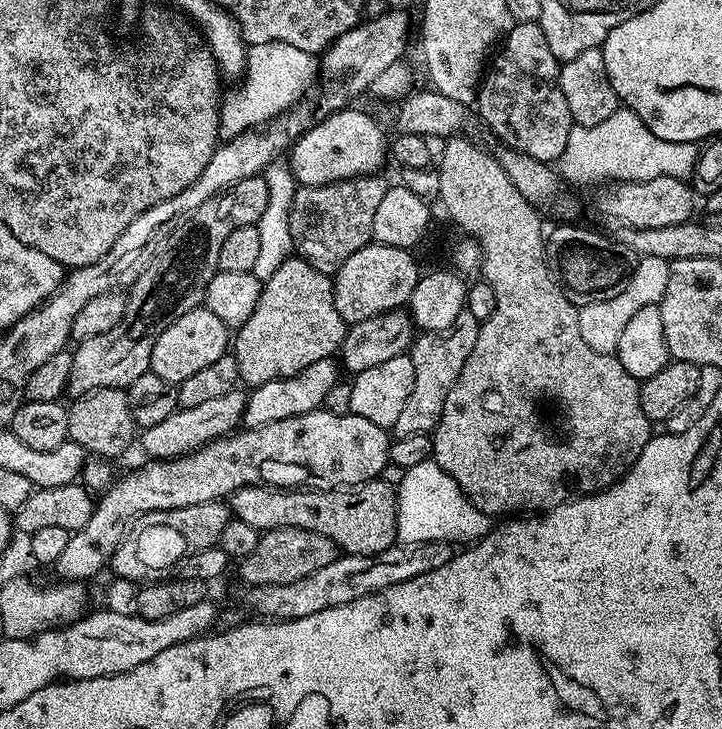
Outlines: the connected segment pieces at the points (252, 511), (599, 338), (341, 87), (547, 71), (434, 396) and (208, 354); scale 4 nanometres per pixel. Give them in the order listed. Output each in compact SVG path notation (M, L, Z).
M378 478L350 488L329 488L327 490L285 490L262 484L251 484L232 493L230 512L233 517L249 526L254 526L261 534L275 528L301 528L314 534L322 534L336 544L341 553L350 556L373 556L397 543L398 514L396 513L396 488Z
M641 256L636 261L636 268L632 272L630 282L614 298L606 298L606 302L590 302L579 305L578 330L582 330L582 338L590 350L598 350L598 354L607 356L615 353L618 346L618 337L622 330L630 323L630 318L643 310L645 306L659 304L666 294L666 285L670 283L670 263L662 258Z
M387 10L373 20L365 19L338 38L318 60L318 88L324 110L339 110L364 91L371 89L379 76L387 75L408 42L408 16L404 10Z
M539 22L513 23L504 33L499 48L491 57L480 82L480 91L476 93L475 107L478 109L479 119L480 116L484 119L485 126L500 139L499 143L503 147L530 154L530 158L538 158L545 162L559 161L573 125L570 106L566 106L566 94L562 94L560 85L561 61L556 60L554 53L550 51L546 34L542 34Z
M465 310L454 318L451 326L446 326L446 330L420 332L413 339L410 355L414 362L414 390L410 390L410 398L406 398L406 406L391 429L395 438L435 432L436 423L442 418L442 410L446 406L446 394L450 394L454 382L458 382L462 366L466 366L466 358L470 358L470 350L474 350L474 342L478 342L480 325L481 321Z
M201 306L182 314L154 342L154 350L150 354L150 371L158 374L158 378L166 378L166 382L180 385L186 382L198 370L218 362L218 358L226 355L230 348L230 329L224 325L222 318L214 314L207 306Z

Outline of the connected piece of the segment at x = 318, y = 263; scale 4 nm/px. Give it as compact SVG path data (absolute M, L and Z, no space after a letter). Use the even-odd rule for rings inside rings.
M359 176L326 186L297 187L288 215L288 238L295 255L310 262L314 270L335 274L350 254L373 243L374 213L390 186L382 177Z

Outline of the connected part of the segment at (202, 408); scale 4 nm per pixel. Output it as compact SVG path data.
M237 387L230 390L230 394L222 394L198 406L179 407L174 414L170 414L170 418L143 429L139 433L138 444L144 447L145 457L154 460L176 460L179 456L191 456L210 442L223 440L237 431L241 427L247 401L247 395Z

